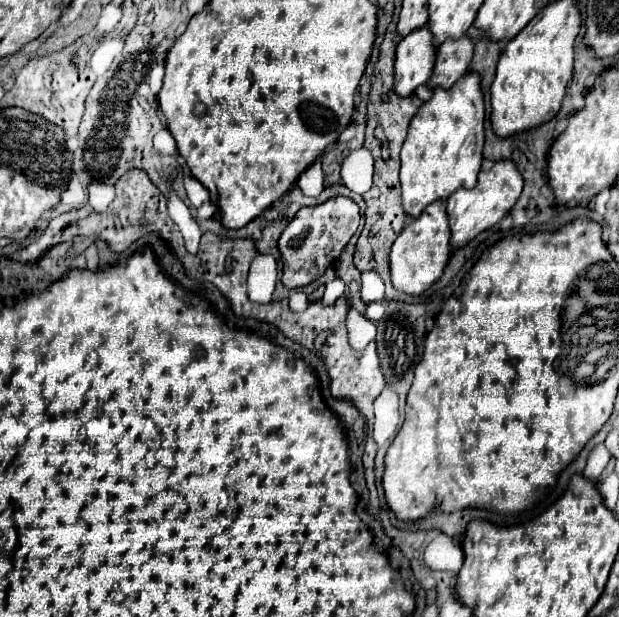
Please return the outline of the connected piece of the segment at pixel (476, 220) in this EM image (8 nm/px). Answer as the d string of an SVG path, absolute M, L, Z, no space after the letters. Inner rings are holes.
M500 159L492 165L490 171L480 171L478 183L472 189L456 189L446 199L448 217L450 217L450 231L452 231L452 245L462 247L472 241L480 231L496 225L518 201L522 193L522 175L508 159Z

